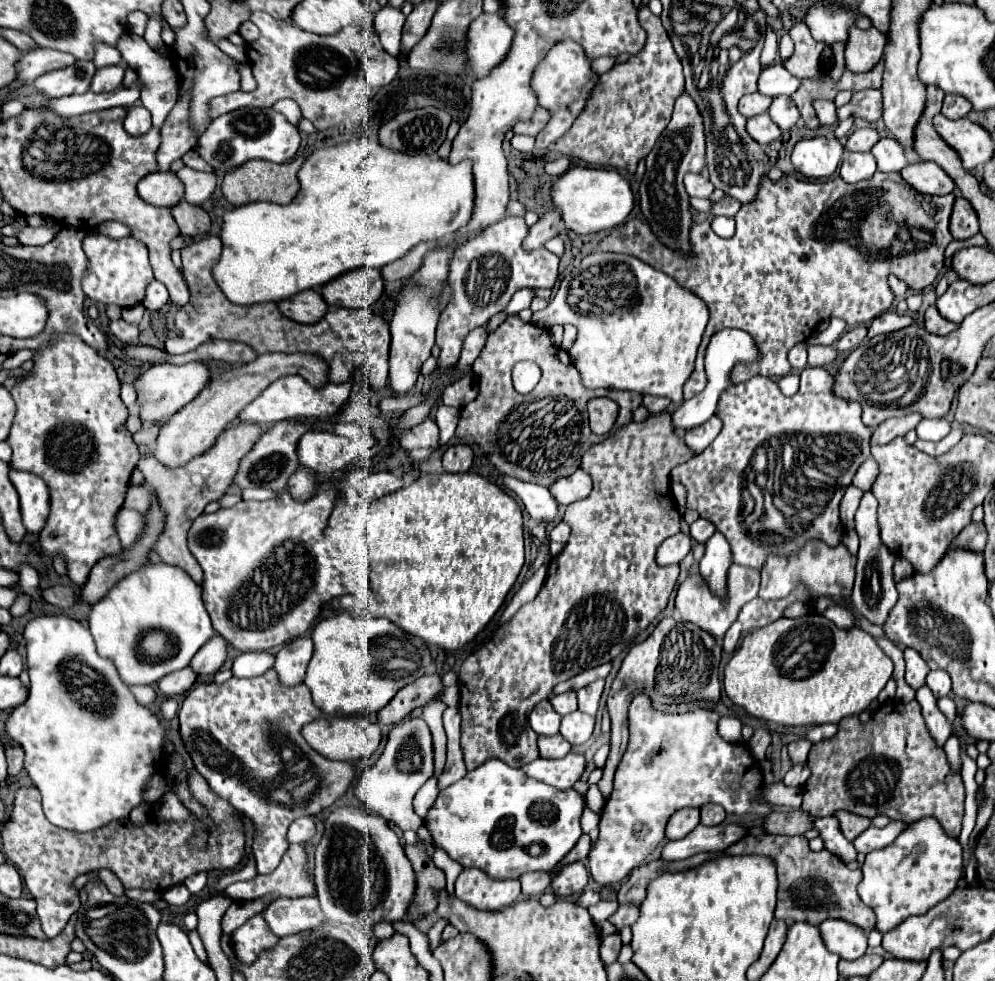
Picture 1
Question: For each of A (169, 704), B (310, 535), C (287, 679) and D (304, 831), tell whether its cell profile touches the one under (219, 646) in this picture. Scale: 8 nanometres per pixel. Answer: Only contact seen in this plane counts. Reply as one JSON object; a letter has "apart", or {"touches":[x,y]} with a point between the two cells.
{"A":"apart","B":{"touches":[223,637]},"C":"apart","D":"apart"}

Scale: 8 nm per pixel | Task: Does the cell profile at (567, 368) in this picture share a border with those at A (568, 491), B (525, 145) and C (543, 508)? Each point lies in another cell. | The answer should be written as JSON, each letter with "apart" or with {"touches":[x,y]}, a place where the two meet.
{"A":{"touches":[564,477]},"B":"apart","C":{"touches":[526,481]}}

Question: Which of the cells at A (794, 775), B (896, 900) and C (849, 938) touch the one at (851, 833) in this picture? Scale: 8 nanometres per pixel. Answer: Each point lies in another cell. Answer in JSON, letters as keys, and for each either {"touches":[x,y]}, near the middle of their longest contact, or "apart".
{"A":"apart","B":"apart","C":"apart"}

